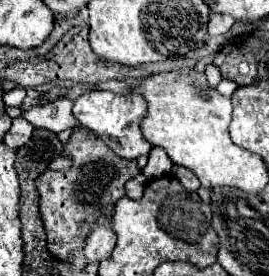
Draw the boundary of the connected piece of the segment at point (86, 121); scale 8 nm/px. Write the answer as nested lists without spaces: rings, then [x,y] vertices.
[[[89,89],[87,93],[83,93],[81,97],[75,99],[73,115],[77,117],[77,121],[81,125],[93,129],[99,135],[99,139],[103,139],[107,143],[107,147],[111,147],[119,157],[137,159],[139,155],[149,155],[149,151],[153,147],[141,133],[141,121],[147,115],[147,101],[141,93],[117,95],[111,91]]]

